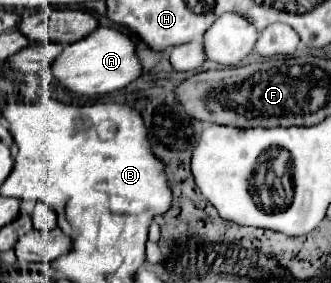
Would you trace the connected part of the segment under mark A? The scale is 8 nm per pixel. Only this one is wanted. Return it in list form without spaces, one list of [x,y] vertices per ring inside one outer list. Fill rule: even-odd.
[[[99,27],[87,39],[67,45],[63,49],[63,55],[59,55],[59,61],[51,65],[51,73],[67,89],[79,95],[111,93],[127,87],[131,81],[135,81],[143,73],[143,65],[135,49],[137,49],[137,43],[133,35],[115,27]]]

